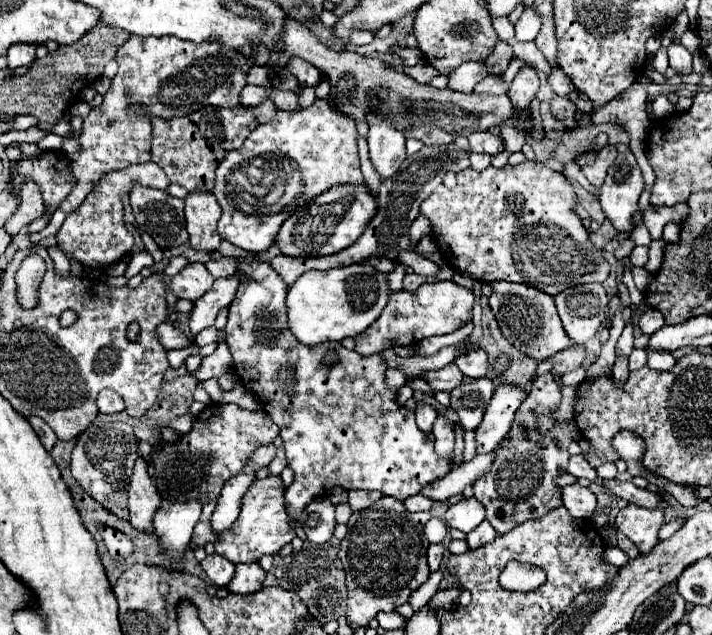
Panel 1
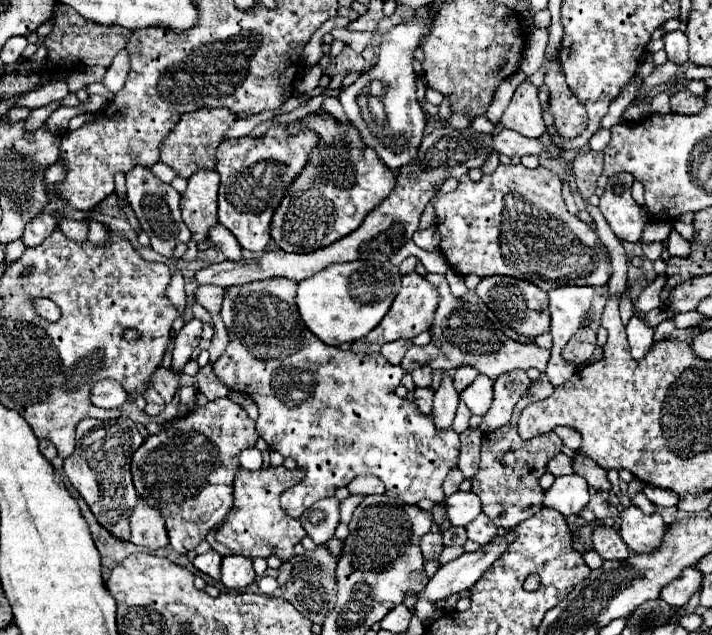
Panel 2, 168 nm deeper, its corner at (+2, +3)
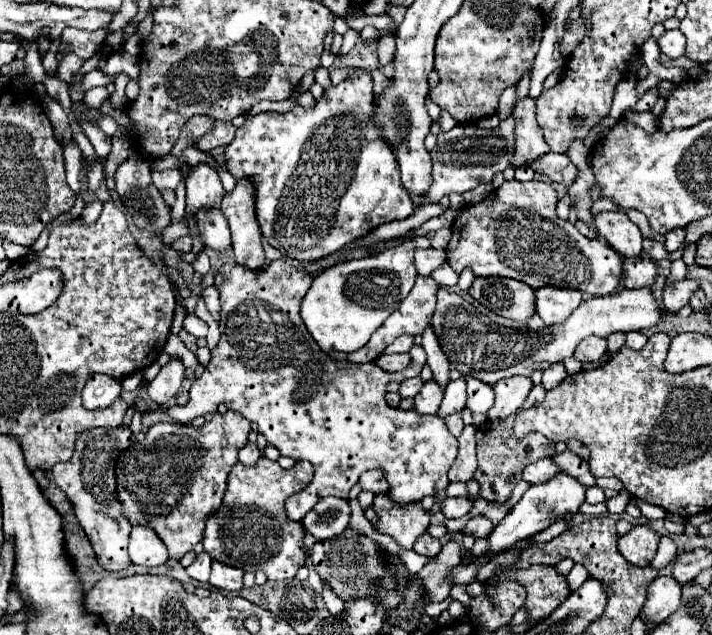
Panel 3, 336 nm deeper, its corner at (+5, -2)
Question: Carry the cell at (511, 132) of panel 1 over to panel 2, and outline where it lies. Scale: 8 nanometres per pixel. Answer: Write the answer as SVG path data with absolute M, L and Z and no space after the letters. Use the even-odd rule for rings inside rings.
M524 80L516 88L510 106L500 118L500 124L502 128L516 130L518 134L528 138L538 138L546 130L538 102L538 88L530 80Z

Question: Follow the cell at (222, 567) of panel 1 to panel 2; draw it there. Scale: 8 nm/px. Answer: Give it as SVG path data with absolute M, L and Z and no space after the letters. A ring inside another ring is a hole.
M214 550L202 554L202 556L196 556L194 562L192 562L200 572L208 574L210 578L214 580L220 580L220 568L222 568L222 556Z

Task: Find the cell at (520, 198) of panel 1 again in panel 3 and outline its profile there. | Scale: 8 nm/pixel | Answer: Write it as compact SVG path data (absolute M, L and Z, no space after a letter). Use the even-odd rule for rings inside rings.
M505 181L497 191L493 191L487 199L477 205L467 205L461 209L455 225L453 237L447 245L447 263L461 273L465 267L471 267L479 277L511 277L527 283L537 289L539 285L555 285L555 287L571 287L585 291L589 295L611 295L617 291L623 279L623 261L621 255L615 253L601 239L583 237L569 221L561 221L555 213L557 193L549 183L543 181Z

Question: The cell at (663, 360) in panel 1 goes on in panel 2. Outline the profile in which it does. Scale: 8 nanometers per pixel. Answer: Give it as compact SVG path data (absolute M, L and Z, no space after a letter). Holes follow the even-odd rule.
M666 320L666 322L658 324L658 326L654 328L654 344L658 344L658 342L670 338L670 334L672 334L674 330L676 330L676 326L674 326L672 320Z

